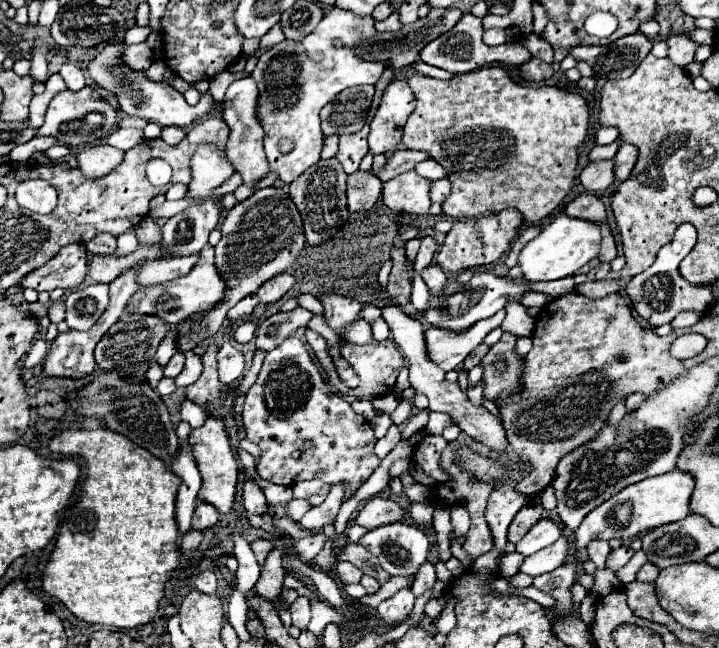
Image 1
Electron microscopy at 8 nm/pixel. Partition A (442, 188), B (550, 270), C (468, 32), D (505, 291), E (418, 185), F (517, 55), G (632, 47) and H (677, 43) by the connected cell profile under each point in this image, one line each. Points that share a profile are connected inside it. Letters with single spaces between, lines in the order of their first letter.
A
B
C F
D
E
G
H

